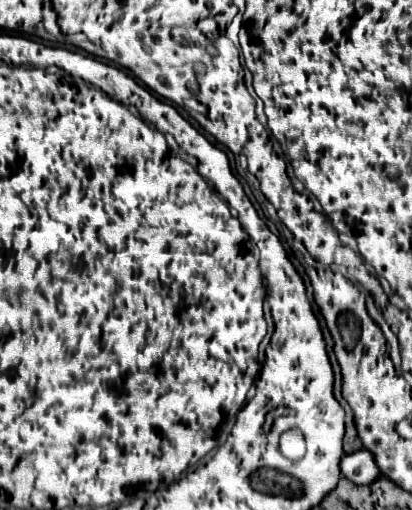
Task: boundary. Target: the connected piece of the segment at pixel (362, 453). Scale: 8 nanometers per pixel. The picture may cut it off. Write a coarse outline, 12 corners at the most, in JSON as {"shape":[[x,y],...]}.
{"shape":[[357,450],[341,458],[341,474],[369,484],[381,472],[373,454]]}

